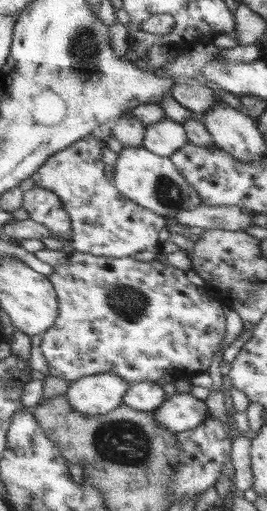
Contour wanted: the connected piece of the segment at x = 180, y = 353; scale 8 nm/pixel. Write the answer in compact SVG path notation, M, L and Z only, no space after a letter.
M73 250L69 256L67 256L67 262L61 264L61 266L51 266L53 272L47 276L47 280L53 284L55 292L57 292L57 298L59 298L59 318L55 320L55 324L41 336L41 354L49 366L49 376L61 376L69 382L75 382L79 378L85 378L85 376L91 376L91 374L99 374L99 372L115 372L119 374L121 378L129 380L131 384L133 382L157 382L161 378L193 378L197 374L201 374L203 370L209 368L209 362L211 362L211 356L213 352L217 352L221 340L223 340L223 332L225 332L225 318L223 318L223 312L221 312L221 304L213 300L213 296L205 290L205 288L199 288L195 286L193 282L187 280L185 272L183 270L177 270L169 264L165 264L163 260L151 260L151 262L137 262L137 260L131 260L131 258L103 258L103 256L91 256L91 254L81 254L79 250Z

